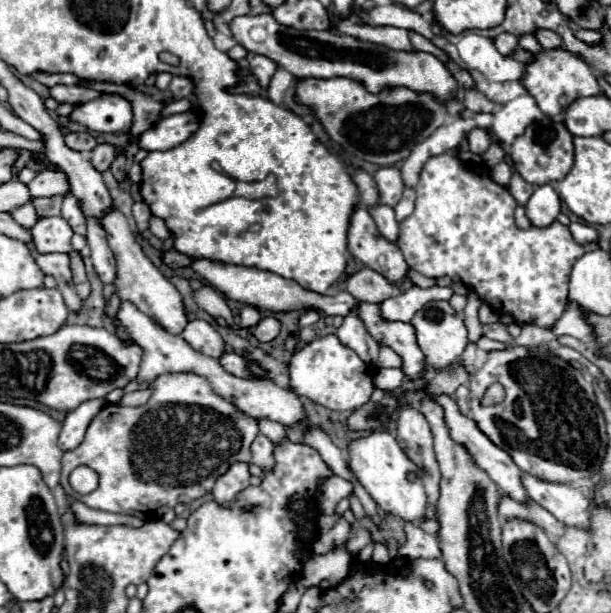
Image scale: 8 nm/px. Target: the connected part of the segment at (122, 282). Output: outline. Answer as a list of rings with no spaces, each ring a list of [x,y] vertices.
[[[112,209],[108,215],[104,215],[102,225],[106,227],[108,243],[114,253],[114,259],[116,259],[114,287],[116,287],[116,293],[120,295],[120,299],[132,303],[136,309],[140,309],[144,315],[148,315],[156,325],[160,325],[168,333],[180,335],[184,331],[184,327],[188,325],[188,317],[186,317],[186,307],[182,303],[178,289],[144,255],[140,243],[136,241],[136,237],[132,235],[132,231],[128,227],[126,217],[118,209]]]

